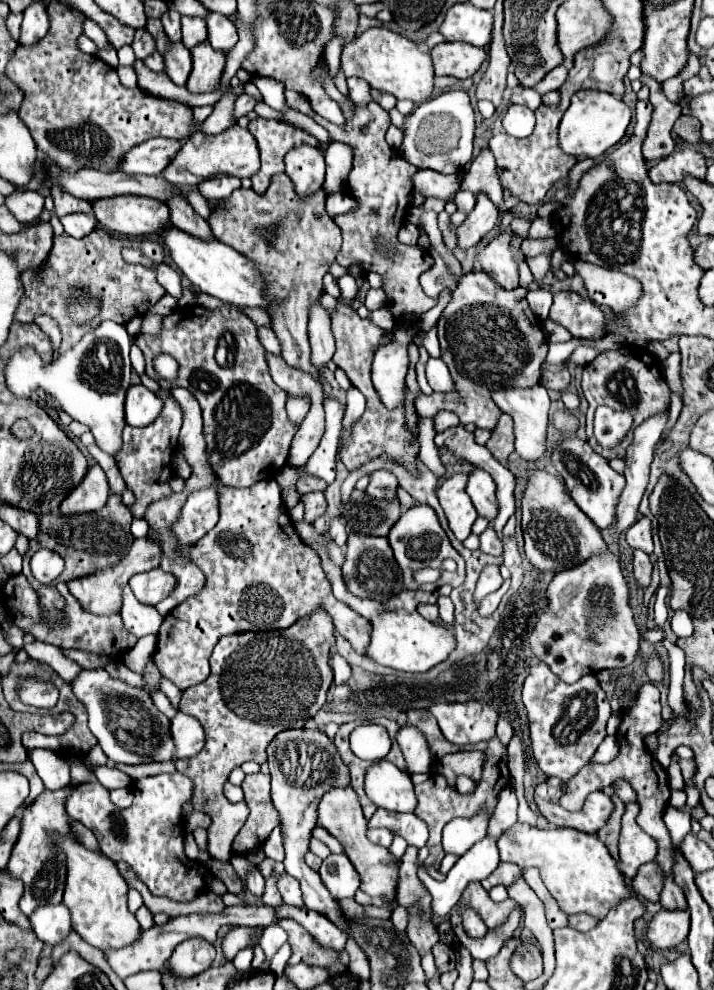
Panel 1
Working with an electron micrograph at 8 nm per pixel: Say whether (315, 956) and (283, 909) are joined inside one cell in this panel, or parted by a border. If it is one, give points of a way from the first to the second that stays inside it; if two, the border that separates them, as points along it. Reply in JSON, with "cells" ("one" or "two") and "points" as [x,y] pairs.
{"cells":"two","points":[[276,921],[283,919],[295,920],[309,932],[309,935],[322,948],[339,953]]}

